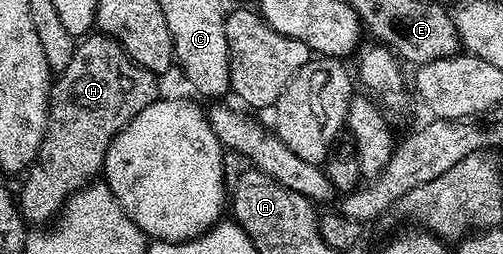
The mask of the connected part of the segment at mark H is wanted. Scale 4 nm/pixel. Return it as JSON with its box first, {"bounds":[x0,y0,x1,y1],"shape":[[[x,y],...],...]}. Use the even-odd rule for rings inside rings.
{"bounds":[16,35,160,223],"shape":[[[90,35],[81,42],[82,45],[74,54],[70,57],[70,62],[66,65],[66,70],[62,74],[57,74],[56,80],[53,82],[52,88],[50,90],[50,119],[46,122],[46,138],[42,140],[42,146],[40,151],[36,155],[36,159],[31,163],[29,169],[26,170],[24,176],[21,178],[22,190],[17,190],[16,200],[21,208],[22,216],[27,222],[33,223],[33,221],[46,221],[51,217],[51,219],[57,218],[61,214],[63,205],[70,200],[70,196],[73,193],[78,192],[79,189],[86,188],[87,185],[91,184],[95,180],[94,177],[103,172],[104,166],[106,164],[106,152],[110,146],[110,142],[114,140],[114,136],[122,132],[122,128],[128,124],[134,116],[138,113],[144,111],[144,107],[148,107],[153,103],[153,101],[159,100],[160,93],[158,93],[158,81],[159,78],[153,73],[149,73],[144,67],[140,67],[132,58],[127,57],[123,53],[122,48],[112,40],[111,37],[105,35]]]}

